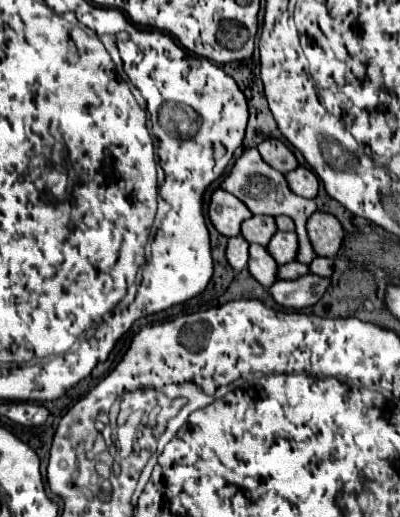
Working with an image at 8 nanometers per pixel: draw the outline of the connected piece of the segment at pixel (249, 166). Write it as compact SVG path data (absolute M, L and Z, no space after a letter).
M255 148L245 150L233 164L229 176L221 182L221 188L233 196L237 196L253 214L267 214L267 216L279 216L279 214L287 214L289 218L293 218L295 222L295 232L299 236L299 256L295 260L309 264L315 258L313 246L307 240L307 230L305 230L305 222L307 218L317 210L313 200L301 198L297 194L293 194L287 186L287 180L281 172L277 172L275 168L271 168L269 164L265 164L259 156L259 152Z

